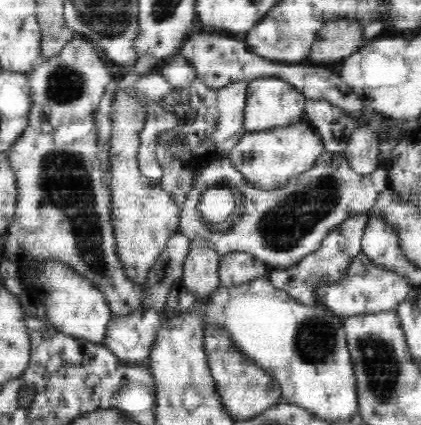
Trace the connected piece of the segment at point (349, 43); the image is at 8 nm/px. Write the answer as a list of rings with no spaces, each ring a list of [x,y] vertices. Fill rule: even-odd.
[[[338,20],[330,24],[324,23],[317,31],[316,40],[306,61],[312,65],[330,67],[331,62],[346,58],[362,45],[362,28],[358,22]]]

